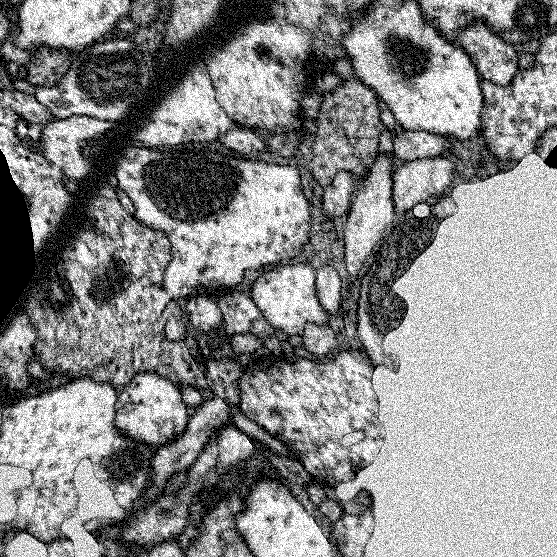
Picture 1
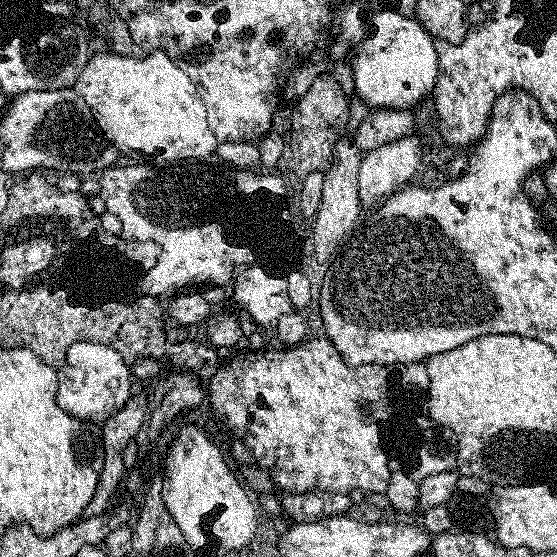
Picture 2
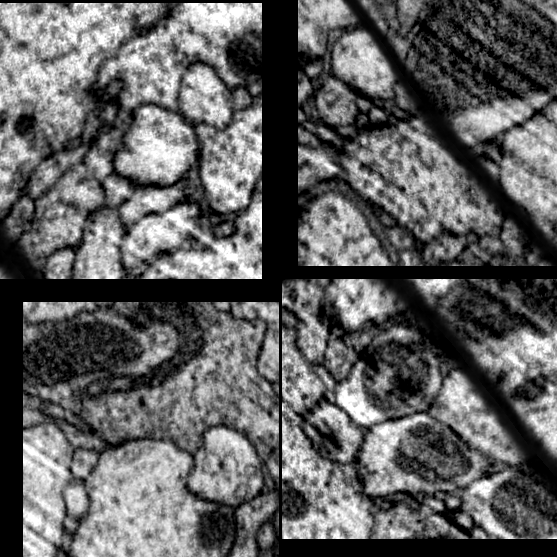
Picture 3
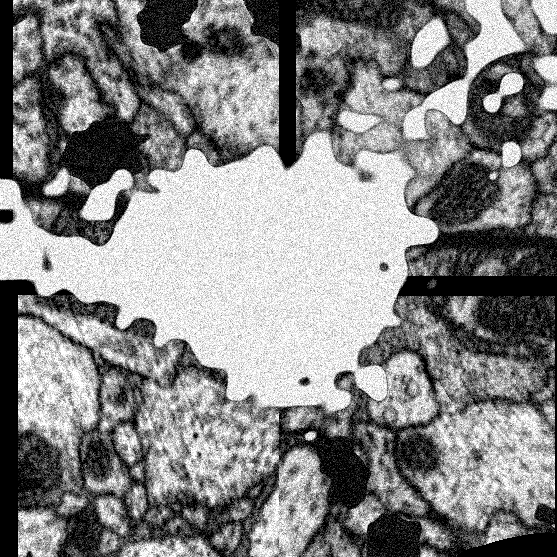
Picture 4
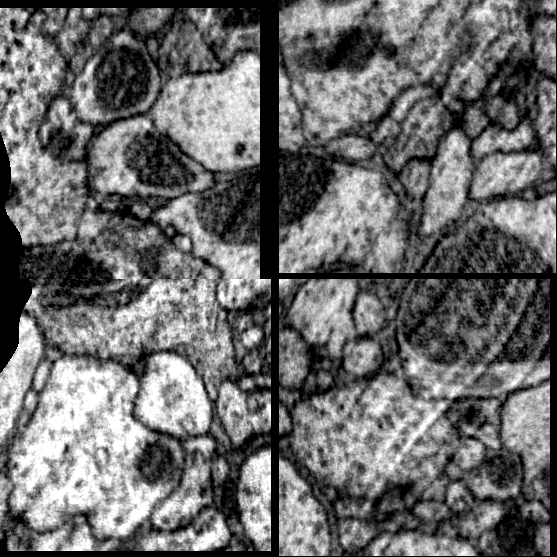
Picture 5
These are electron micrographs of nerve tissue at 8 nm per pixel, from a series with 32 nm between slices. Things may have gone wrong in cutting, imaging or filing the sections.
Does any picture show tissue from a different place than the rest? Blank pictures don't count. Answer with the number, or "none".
none

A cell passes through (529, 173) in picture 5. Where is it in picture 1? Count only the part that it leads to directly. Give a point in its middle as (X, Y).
(417, 180)

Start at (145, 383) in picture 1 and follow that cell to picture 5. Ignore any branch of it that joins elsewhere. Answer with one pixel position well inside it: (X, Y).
(173, 400)

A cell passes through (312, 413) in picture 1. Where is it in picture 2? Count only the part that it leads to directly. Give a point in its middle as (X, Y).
(309, 416)

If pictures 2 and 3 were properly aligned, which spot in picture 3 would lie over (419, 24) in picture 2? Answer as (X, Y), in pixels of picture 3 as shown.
(182, 114)

